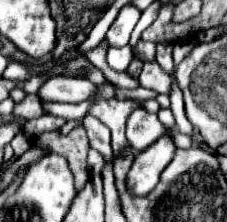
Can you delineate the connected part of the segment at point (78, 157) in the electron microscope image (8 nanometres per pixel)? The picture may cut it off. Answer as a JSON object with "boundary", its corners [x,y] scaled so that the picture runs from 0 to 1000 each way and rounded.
{"boundary":[[[339,568],[295,613],[260,613],[251,595],[198,595],[154,640],[225,658],[225,685],[269,694],[304,721],[304,757],[330,793],[330,847],[357,847],[383,829],[392,811],[392,775],[383,775],[392,649],[383,649],[383,604],[366,568]]]}

